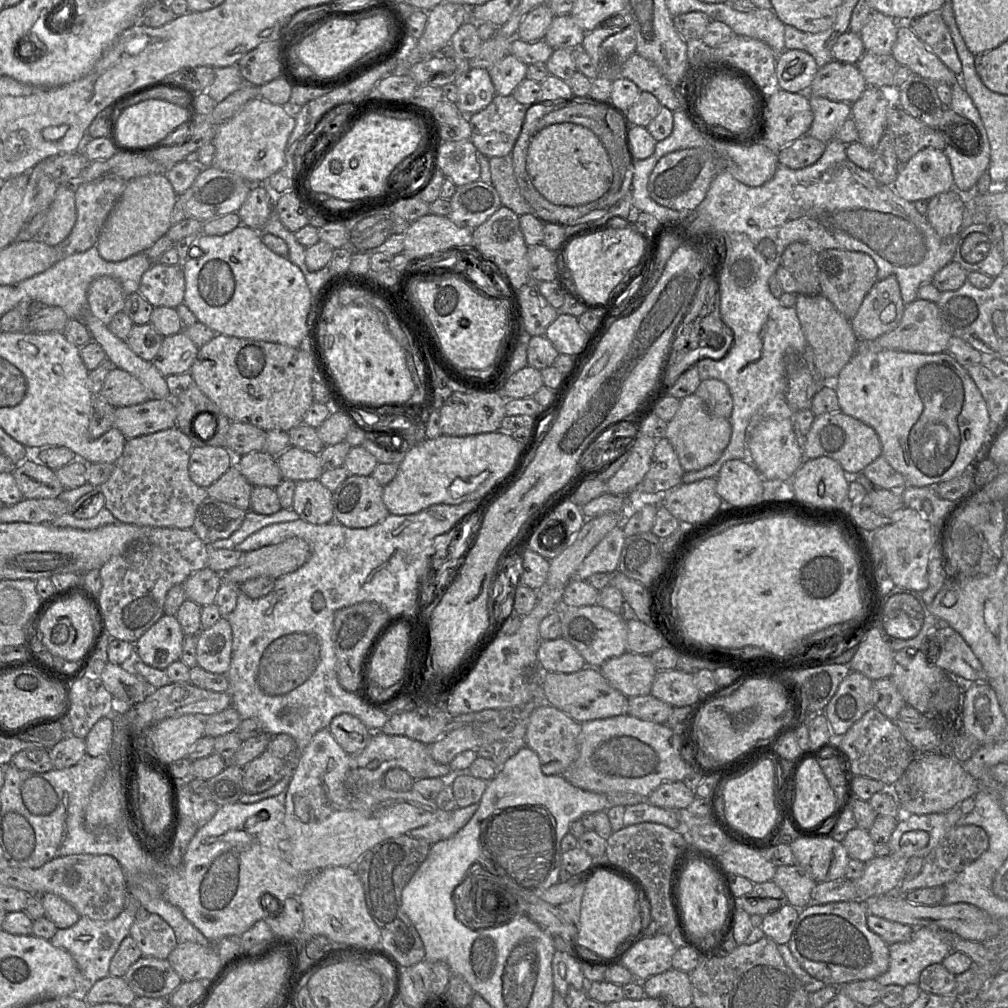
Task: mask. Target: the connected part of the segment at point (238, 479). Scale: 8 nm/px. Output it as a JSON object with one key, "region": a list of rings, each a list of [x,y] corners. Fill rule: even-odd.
{"region":[[[234,464],[206,489],[209,497],[248,511],[253,487]]]}

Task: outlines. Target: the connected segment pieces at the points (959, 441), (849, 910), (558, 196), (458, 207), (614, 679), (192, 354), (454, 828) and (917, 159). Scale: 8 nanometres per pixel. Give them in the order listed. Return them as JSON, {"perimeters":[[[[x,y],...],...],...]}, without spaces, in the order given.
{"perimeters":[[[[858,349],[851,360],[841,370],[837,379],[828,381],[828,384],[835,387],[840,410],[843,413],[857,418],[871,426],[877,432],[882,444],[882,456],[896,471],[904,476],[907,485],[910,486],[924,487],[935,485],[962,474],[967,467],[971,467],[978,460],[983,442],[991,428],[987,405],[980,390],[968,374],[966,368],[959,364],[948,352],[921,354],[887,349]]],[[[860,900],[811,903],[800,909],[795,928],[787,943],[792,955],[814,978],[826,985],[843,986],[847,983],[876,979],[889,968],[889,945],[867,925],[868,911]]],[[[574,123],[551,124],[532,137],[527,151],[527,172],[534,187],[556,205],[578,206],[601,197],[612,182],[612,166],[597,135]]],[[[480,179],[457,186],[450,204],[451,212],[447,217],[462,228],[478,227],[502,206],[492,183],[485,183]]],[[[625,652],[606,660],[598,668],[612,687],[626,697],[651,694],[657,669],[650,655]]],[[[184,331],[165,337],[156,357],[151,361],[164,376],[183,374],[190,369],[197,357],[199,347]]],[[[478,804],[464,808],[456,807],[452,811],[441,811],[437,819],[425,826],[410,830],[404,835],[416,839],[425,839],[429,844],[435,844],[456,834],[473,817],[478,809]]],[[[933,147],[921,149],[904,164],[892,187],[910,202],[928,200],[954,188],[950,162],[941,150]]]]}

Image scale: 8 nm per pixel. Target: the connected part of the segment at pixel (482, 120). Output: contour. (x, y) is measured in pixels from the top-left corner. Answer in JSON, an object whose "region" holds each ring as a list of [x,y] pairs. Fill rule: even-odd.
{"region":[[[496,95],[487,107],[468,115],[471,141],[478,152],[488,158],[510,154],[521,132],[527,107],[513,95]]]}

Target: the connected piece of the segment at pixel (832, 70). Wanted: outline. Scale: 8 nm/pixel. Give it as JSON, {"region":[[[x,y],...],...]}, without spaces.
{"region":[[[833,60],[818,69],[808,95],[853,104],[866,88],[867,83],[856,64]]]}

